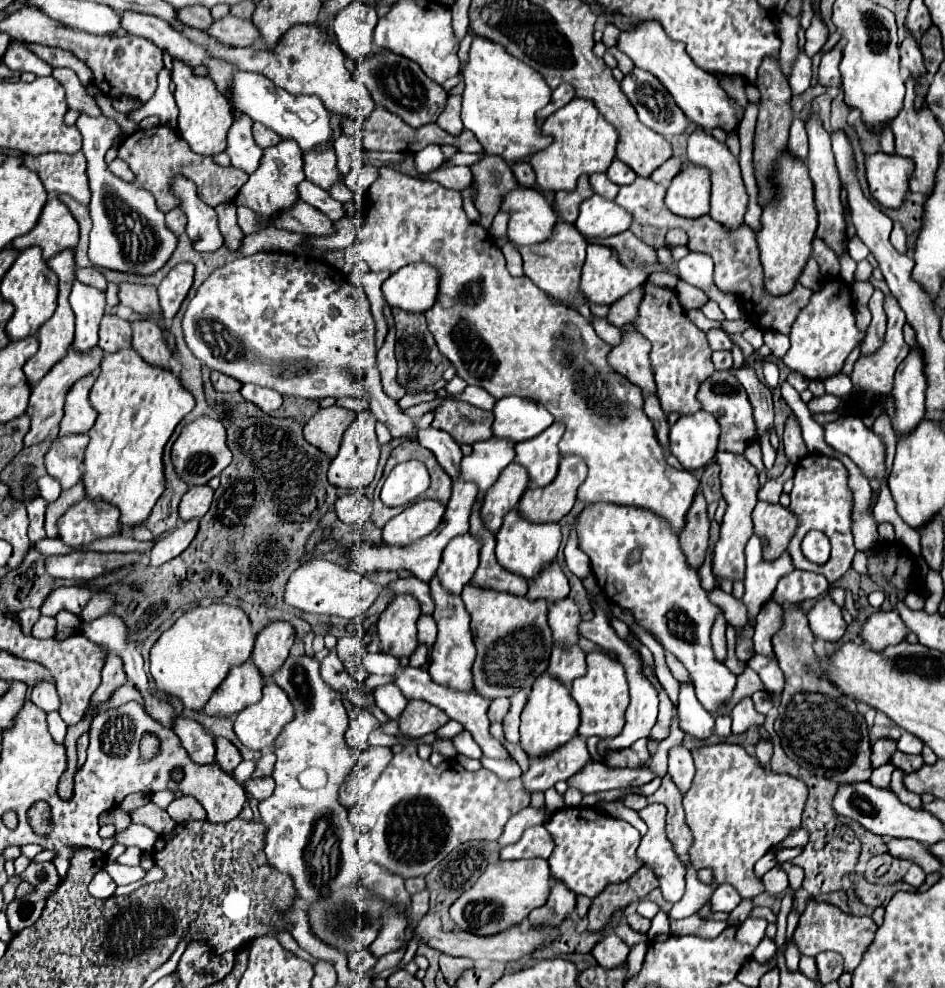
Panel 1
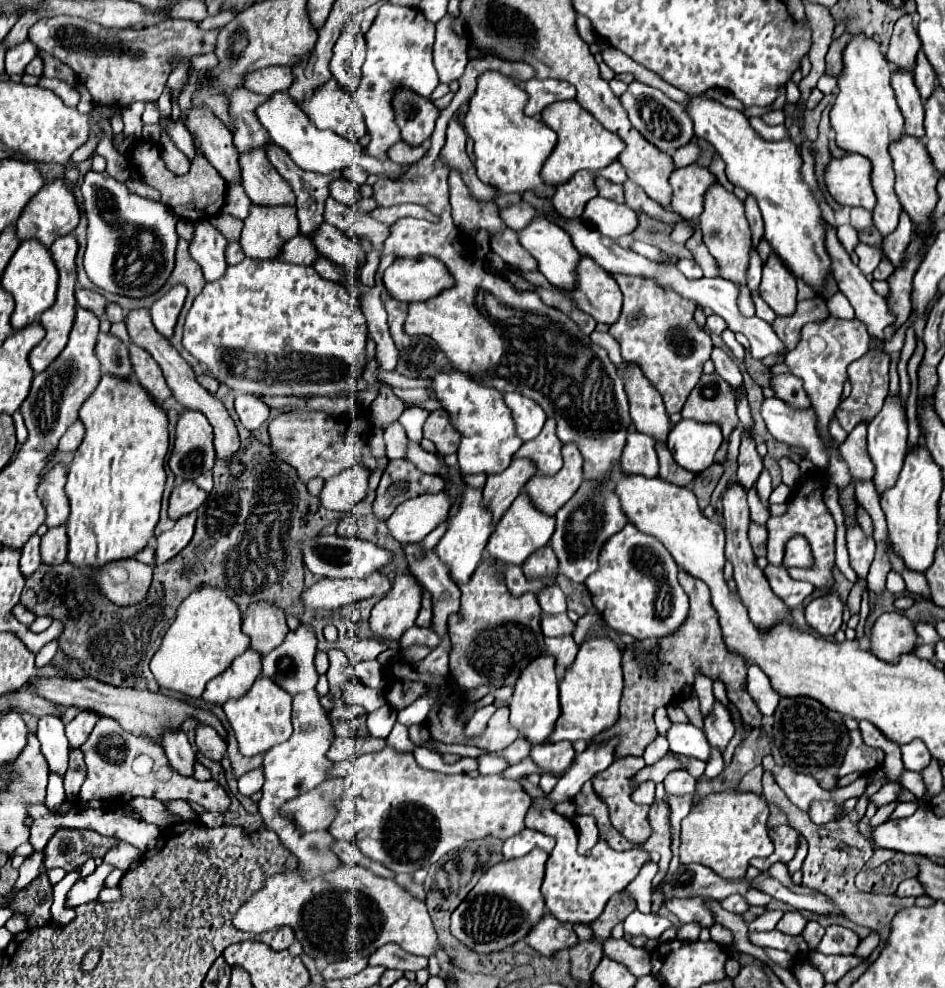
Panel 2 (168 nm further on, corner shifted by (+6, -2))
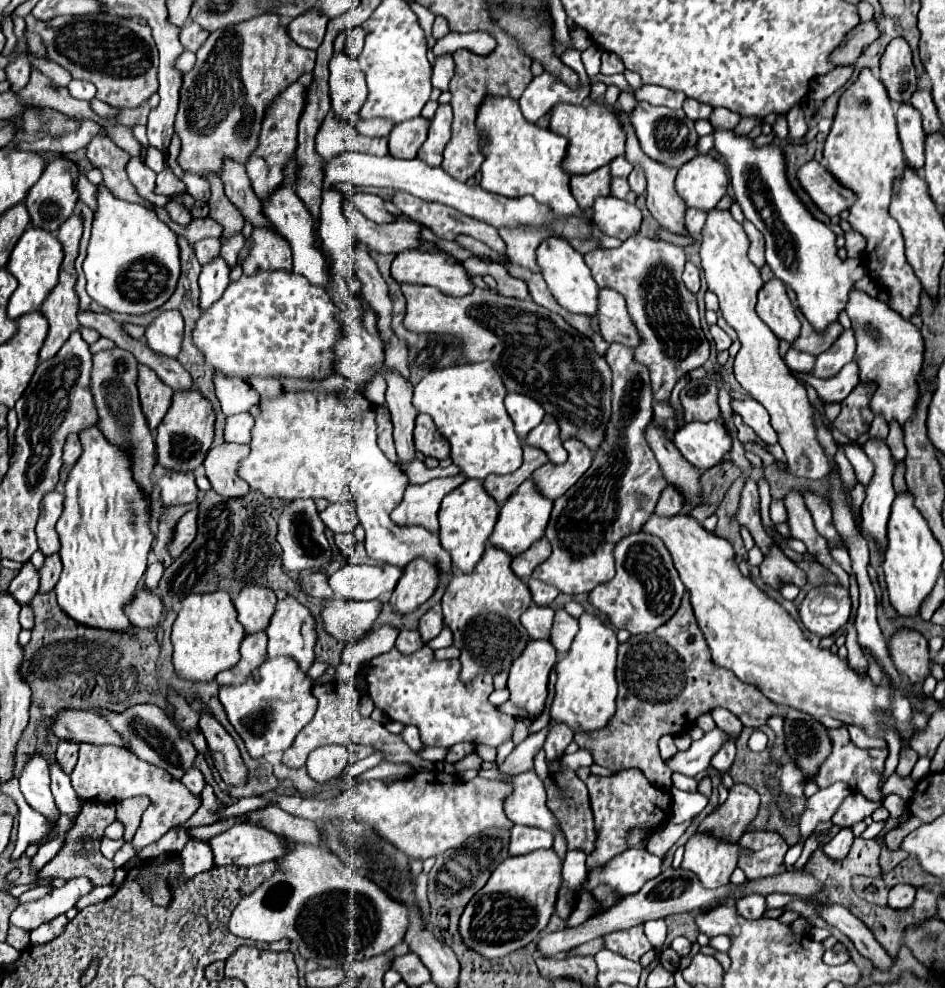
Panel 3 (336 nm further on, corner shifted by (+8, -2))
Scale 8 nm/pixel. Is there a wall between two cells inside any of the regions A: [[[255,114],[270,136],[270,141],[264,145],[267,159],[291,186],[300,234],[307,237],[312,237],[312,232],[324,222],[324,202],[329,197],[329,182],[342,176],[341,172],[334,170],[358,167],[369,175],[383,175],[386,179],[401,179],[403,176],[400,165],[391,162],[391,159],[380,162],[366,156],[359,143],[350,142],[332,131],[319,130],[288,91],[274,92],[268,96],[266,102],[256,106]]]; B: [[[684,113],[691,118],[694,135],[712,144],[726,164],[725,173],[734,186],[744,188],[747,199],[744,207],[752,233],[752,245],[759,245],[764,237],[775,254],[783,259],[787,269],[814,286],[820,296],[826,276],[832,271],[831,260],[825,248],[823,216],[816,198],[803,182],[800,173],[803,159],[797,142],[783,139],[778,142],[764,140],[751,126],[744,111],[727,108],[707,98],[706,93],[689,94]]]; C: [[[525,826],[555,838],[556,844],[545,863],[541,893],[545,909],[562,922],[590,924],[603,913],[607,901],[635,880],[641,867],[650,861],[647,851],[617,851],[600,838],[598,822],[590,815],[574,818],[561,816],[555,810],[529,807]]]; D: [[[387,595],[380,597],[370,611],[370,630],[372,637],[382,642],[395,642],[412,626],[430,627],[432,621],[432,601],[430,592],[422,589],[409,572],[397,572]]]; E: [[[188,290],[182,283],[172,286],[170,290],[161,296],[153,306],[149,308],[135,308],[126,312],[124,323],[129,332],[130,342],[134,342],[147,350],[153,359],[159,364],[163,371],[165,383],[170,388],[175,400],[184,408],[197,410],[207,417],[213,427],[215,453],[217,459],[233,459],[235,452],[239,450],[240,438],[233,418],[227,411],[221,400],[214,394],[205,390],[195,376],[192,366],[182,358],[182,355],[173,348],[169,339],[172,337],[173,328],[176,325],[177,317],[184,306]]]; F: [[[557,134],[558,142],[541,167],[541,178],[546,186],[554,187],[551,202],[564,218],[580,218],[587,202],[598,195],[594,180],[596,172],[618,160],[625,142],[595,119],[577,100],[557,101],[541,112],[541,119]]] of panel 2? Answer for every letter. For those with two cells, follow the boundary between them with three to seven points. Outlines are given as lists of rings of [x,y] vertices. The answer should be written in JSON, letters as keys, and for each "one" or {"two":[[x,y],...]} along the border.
{"A":{"two":[[269,141],[279,145],[297,165],[304,169],[326,174],[333,172]]},"B":{"two":[[748,195],[750,194],[756,200],[762,217],[764,236]]},"C":{"two":[[573,818],[572,820],[578,835],[577,848],[581,852],[586,853],[599,836]]},"D":{"two":[[422,589],[420,608],[415,619],[416,624]]},"E":{"two":[[150,310],[149,315],[154,327],[168,339]]},"F":{"two":[[595,173],[586,169],[577,171],[555,188]]}}

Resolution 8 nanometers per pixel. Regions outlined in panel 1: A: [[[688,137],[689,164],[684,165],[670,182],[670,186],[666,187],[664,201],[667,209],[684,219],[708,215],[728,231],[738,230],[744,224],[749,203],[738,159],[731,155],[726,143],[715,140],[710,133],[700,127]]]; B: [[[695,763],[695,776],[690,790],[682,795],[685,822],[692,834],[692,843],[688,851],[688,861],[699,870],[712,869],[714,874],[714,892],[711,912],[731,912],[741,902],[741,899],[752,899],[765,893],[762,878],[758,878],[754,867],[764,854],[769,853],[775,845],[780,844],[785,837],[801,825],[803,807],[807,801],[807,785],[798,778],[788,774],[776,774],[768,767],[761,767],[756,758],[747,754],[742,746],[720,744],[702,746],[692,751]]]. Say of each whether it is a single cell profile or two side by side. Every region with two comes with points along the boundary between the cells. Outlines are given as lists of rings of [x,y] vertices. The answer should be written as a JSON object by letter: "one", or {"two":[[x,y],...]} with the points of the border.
{"A":{"two":[[689,163],[704,166],[709,170],[711,186],[708,214]]},"B":{"two":[[714,887],[721,883],[728,883],[741,898]]}}

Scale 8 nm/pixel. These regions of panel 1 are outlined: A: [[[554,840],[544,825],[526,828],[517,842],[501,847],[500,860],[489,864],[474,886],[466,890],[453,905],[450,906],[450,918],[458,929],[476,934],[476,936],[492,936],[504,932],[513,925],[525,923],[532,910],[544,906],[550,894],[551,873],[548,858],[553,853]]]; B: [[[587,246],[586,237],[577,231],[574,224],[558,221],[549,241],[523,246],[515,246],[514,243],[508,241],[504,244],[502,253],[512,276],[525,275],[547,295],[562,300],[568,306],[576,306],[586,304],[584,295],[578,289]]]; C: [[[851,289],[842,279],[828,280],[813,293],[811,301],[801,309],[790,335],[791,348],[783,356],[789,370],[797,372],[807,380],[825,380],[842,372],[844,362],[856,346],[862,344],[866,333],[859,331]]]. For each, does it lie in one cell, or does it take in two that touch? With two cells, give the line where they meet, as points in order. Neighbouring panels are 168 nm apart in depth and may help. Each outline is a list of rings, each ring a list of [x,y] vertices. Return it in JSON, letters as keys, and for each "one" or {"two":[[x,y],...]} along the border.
{"A":{"two":[[500,859],[511,860],[536,856],[547,859]]},"B":{"two":[[515,246],[521,257],[521,267],[524,274]]},"C":"one"}

